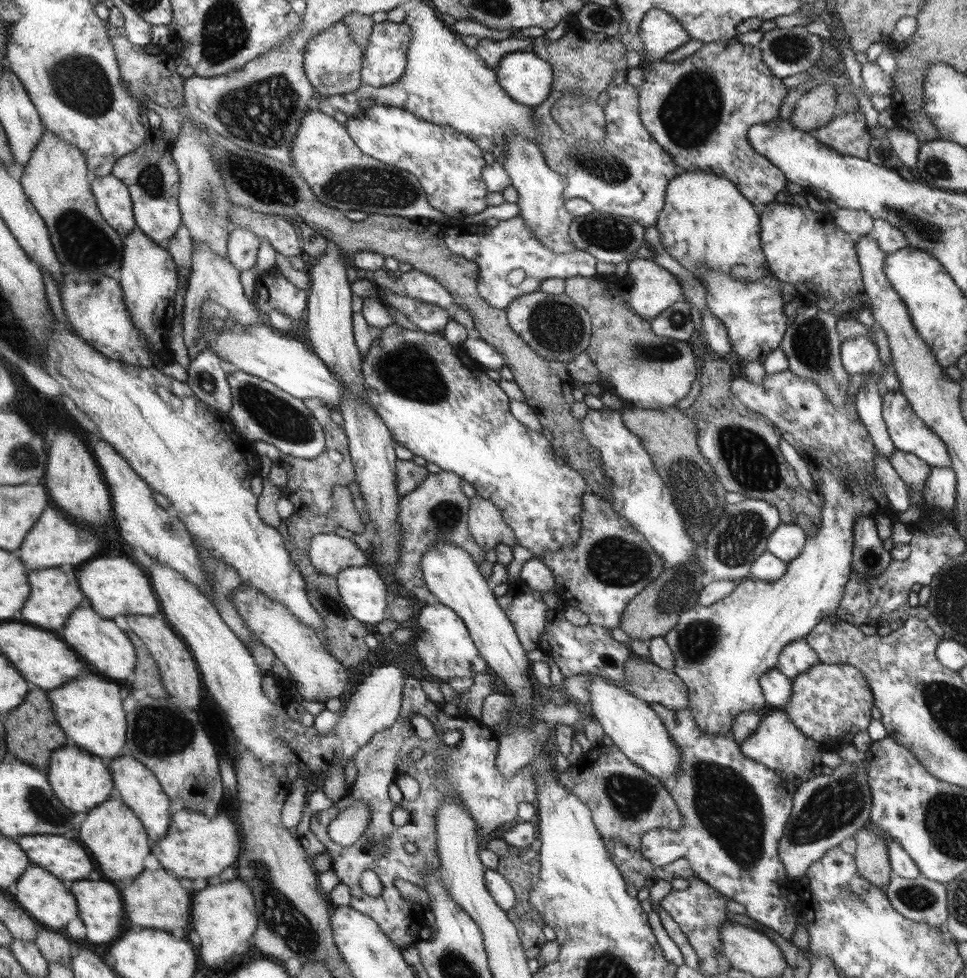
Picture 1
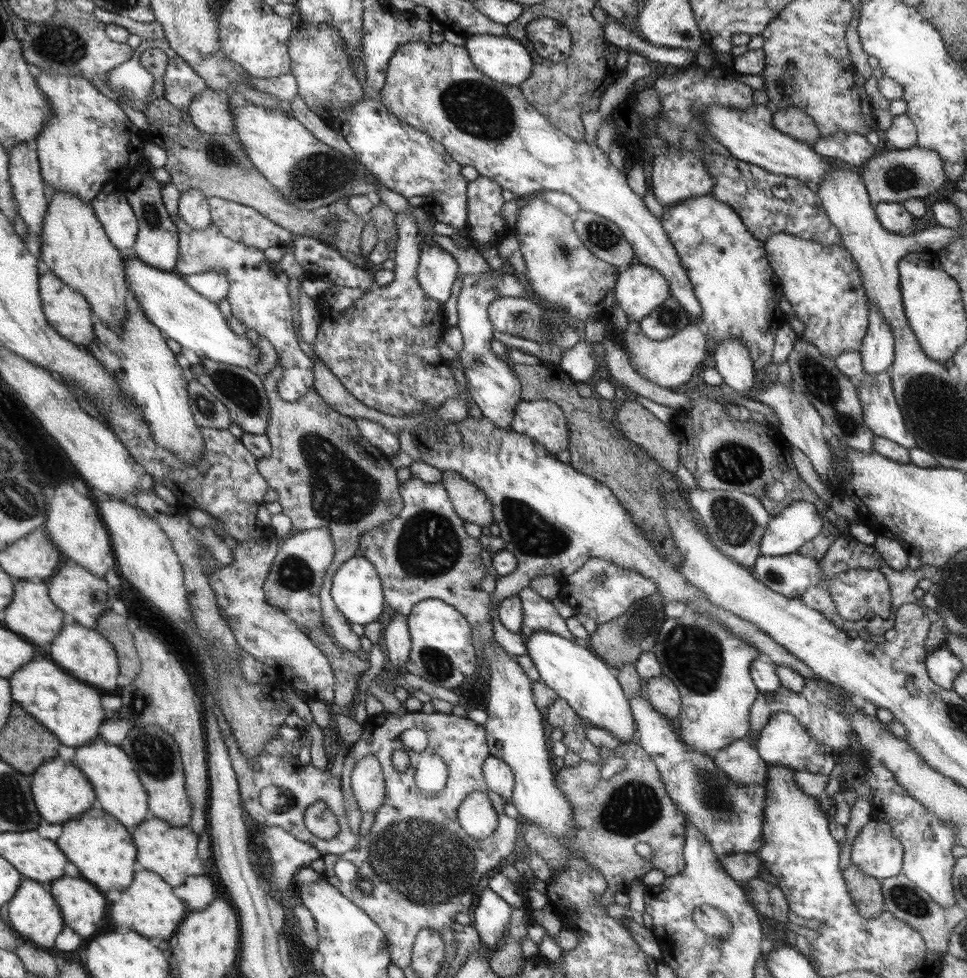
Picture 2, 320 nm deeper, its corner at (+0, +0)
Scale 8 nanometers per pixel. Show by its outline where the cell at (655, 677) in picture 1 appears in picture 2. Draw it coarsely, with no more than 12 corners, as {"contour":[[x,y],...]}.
{"contour":[[664,675],[647,679],[643,694],[668,719],[682,710],[678,686]]}

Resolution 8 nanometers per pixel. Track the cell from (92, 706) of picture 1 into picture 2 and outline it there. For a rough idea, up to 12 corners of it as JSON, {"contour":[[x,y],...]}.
{"contour":[[35,656],[15,702],[76,748],[104,722],[98,690]]}

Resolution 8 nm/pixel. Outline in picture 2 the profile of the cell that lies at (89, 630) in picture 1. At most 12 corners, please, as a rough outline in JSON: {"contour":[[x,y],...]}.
{"contour":[[70,621],[50,656],[80,682],[118,688],[118,652]]}

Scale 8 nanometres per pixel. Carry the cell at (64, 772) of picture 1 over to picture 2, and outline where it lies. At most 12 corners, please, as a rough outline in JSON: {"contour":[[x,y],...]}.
{"contour":[[60,757],[31,775],[39,815],[64,824],[97,806],[88,777]]}

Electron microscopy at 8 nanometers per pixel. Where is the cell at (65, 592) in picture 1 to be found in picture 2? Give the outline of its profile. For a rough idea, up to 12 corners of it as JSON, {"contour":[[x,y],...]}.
{"contour":[[16,580],[8,629],[42,650],[65,614],[45,581]]}

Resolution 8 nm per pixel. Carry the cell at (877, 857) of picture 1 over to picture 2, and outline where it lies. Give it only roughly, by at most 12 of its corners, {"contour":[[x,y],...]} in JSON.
{"contour":[[857,866],[843,871],[847,889],[864,918],[886,910],[880,879]]}

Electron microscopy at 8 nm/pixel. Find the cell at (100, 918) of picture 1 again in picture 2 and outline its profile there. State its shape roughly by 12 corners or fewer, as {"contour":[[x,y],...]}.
{"contour":[[67,875],[50,883],[63,921],[87,940],[108,902],[90,882]]}

